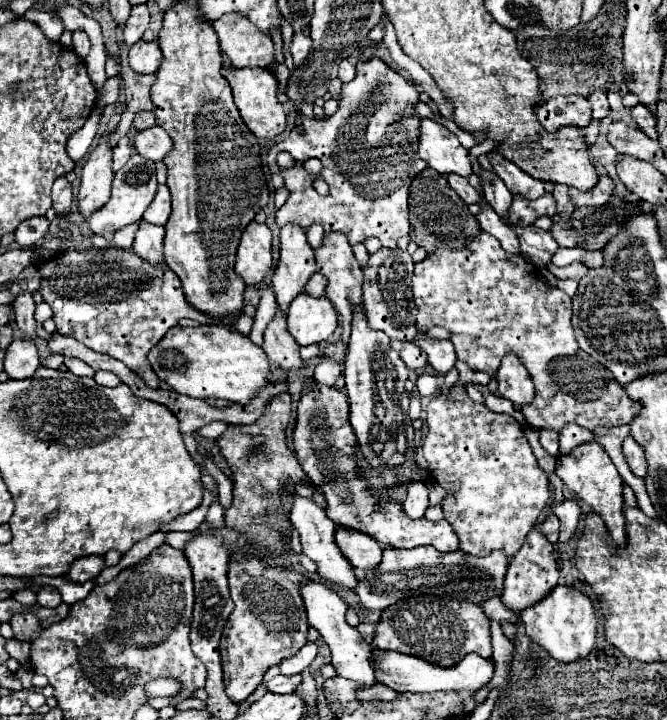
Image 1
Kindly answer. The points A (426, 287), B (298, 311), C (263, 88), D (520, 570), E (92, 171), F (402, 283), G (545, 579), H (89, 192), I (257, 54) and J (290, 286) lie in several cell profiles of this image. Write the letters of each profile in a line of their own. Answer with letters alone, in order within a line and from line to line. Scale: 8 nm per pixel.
A
B
C
D G
E H
F
I
J

